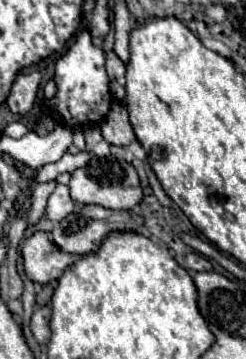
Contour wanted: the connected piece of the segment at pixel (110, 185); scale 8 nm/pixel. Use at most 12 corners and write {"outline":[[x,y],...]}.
{"outline":[[97,157],[73,171],[77,203],[133,209],[143,199],[135,167]]}

